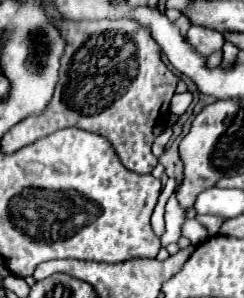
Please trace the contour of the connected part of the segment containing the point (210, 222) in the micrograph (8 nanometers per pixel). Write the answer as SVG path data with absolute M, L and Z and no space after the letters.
M196 215L196 221L208 229L208 235L216 235L218 229L220 229L220 225L222 225L222 219L216 219L212 215L206 215L206 217Z

